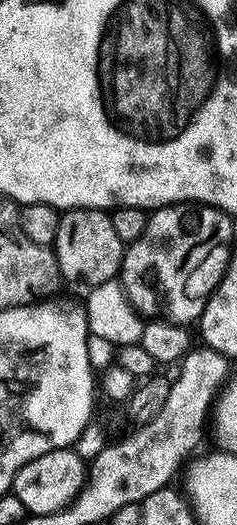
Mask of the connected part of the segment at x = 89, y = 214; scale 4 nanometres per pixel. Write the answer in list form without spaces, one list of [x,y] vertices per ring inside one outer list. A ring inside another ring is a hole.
[[[73,208],[64,211],[59,218],[53,251],[59,263],[59,275],[64,281],[76,280],[79,284],[94,286],[101,282],[109,282],[120,275],[123,266],[125,245],[117,238],[117,230],[113,230],[110,215],[101,208]]]

